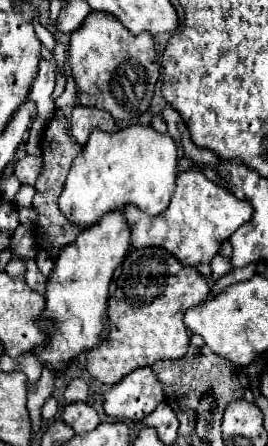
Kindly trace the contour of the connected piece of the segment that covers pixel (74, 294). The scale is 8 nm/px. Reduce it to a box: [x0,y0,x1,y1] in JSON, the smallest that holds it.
[36,210,130,370]

